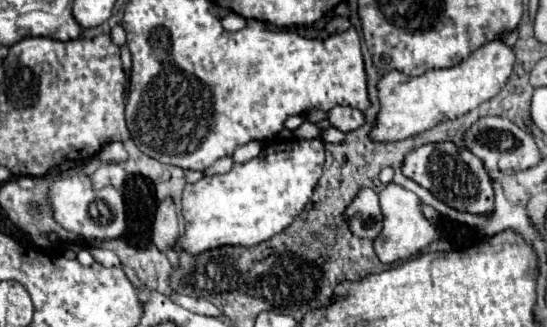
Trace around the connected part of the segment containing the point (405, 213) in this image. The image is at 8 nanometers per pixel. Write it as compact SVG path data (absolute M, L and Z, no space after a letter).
M390 182L380 192L380 206L384 214L384 230L374 240L374 248L382 262L392 264L396 260L406 260L414 254L420 254L430 242L438 238L436 226L430 220L426 220L426 216L422 214L420 198L416 198L416 194L412 194L410 190L404 190L402 186L396 186L394 182Z

